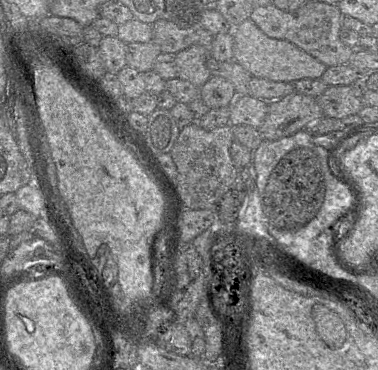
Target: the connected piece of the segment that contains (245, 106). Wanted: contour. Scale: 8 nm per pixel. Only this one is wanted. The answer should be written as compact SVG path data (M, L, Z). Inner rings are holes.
M240 95L230 106L230 125L249 125L259 128L268 112L268 102L248 95Z

